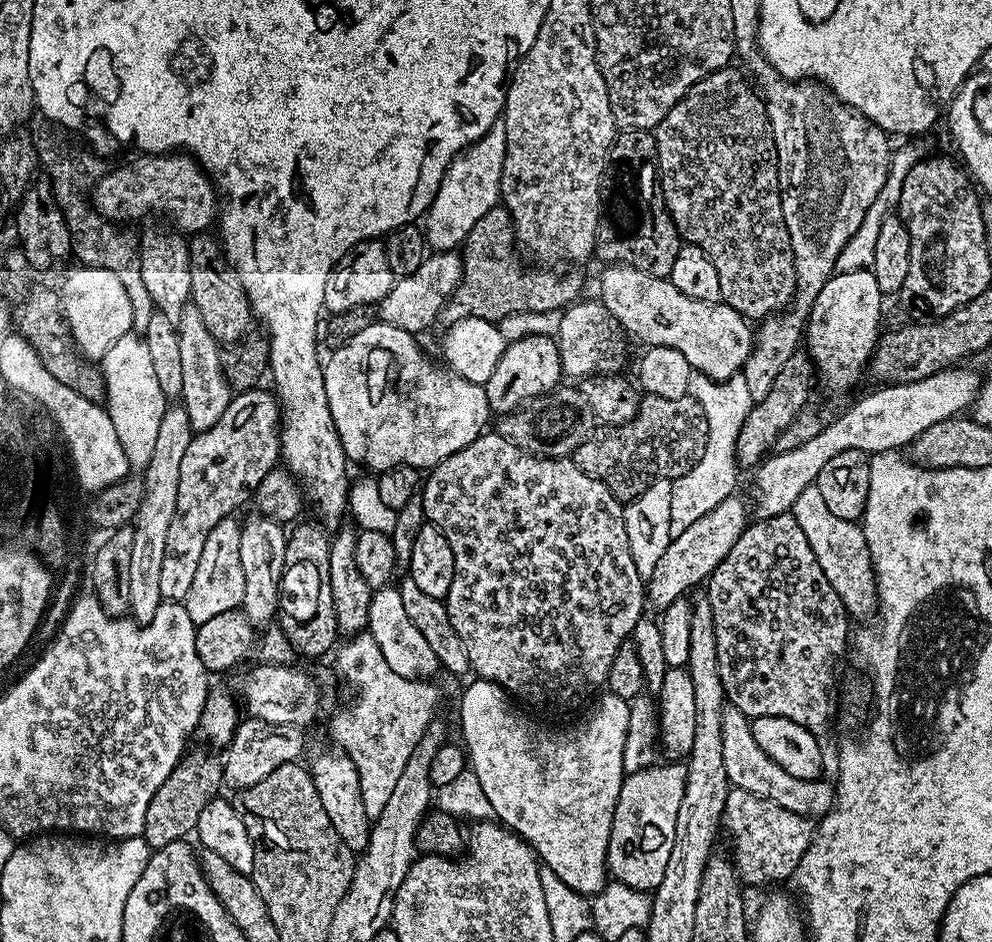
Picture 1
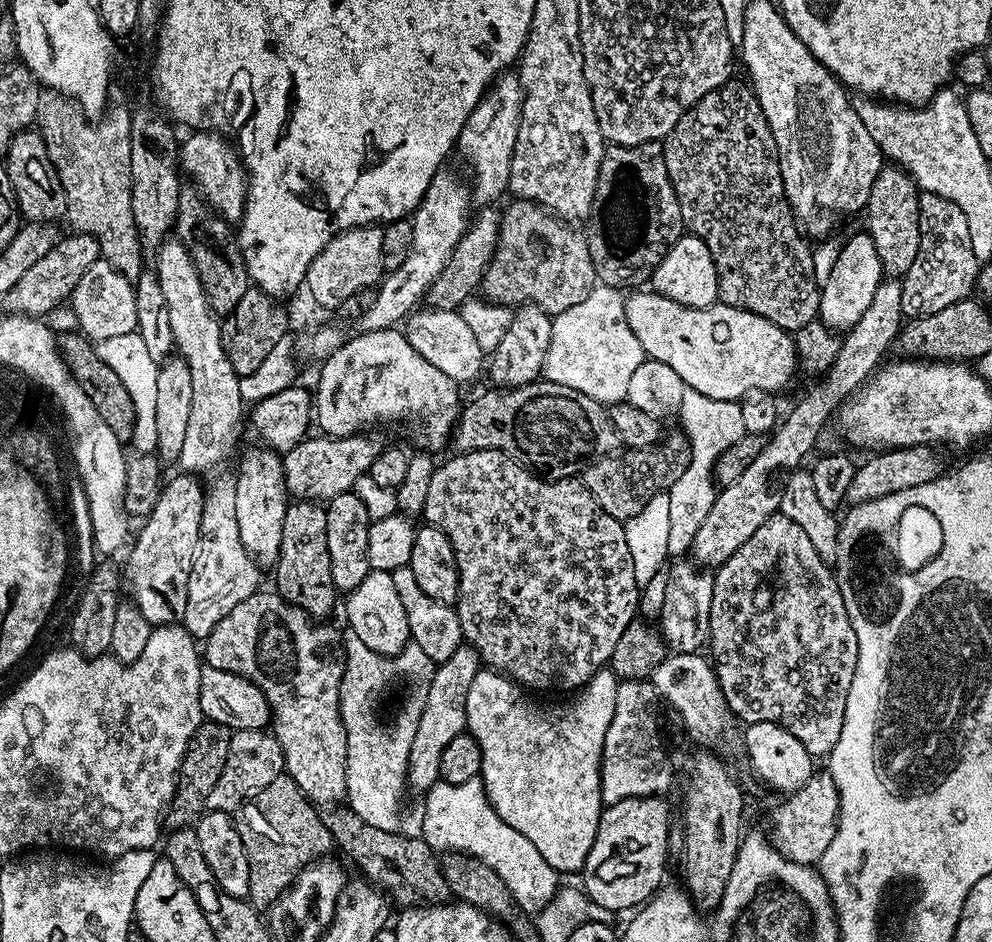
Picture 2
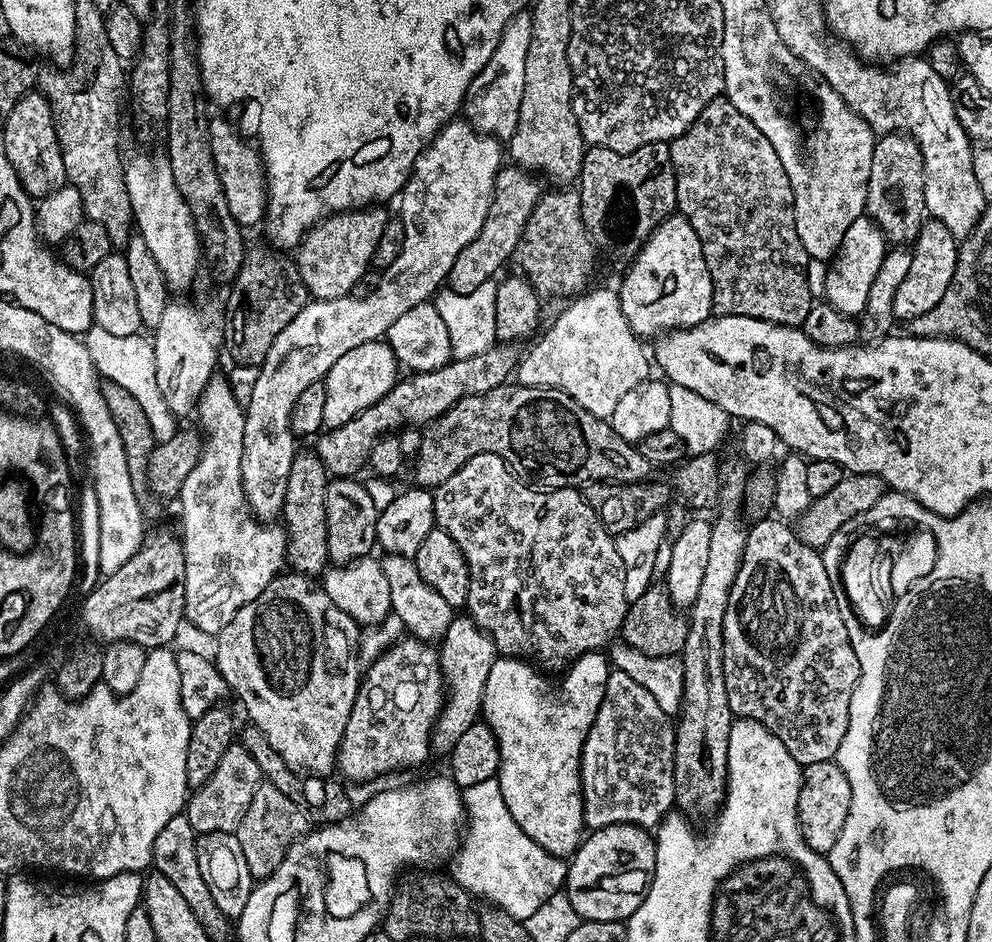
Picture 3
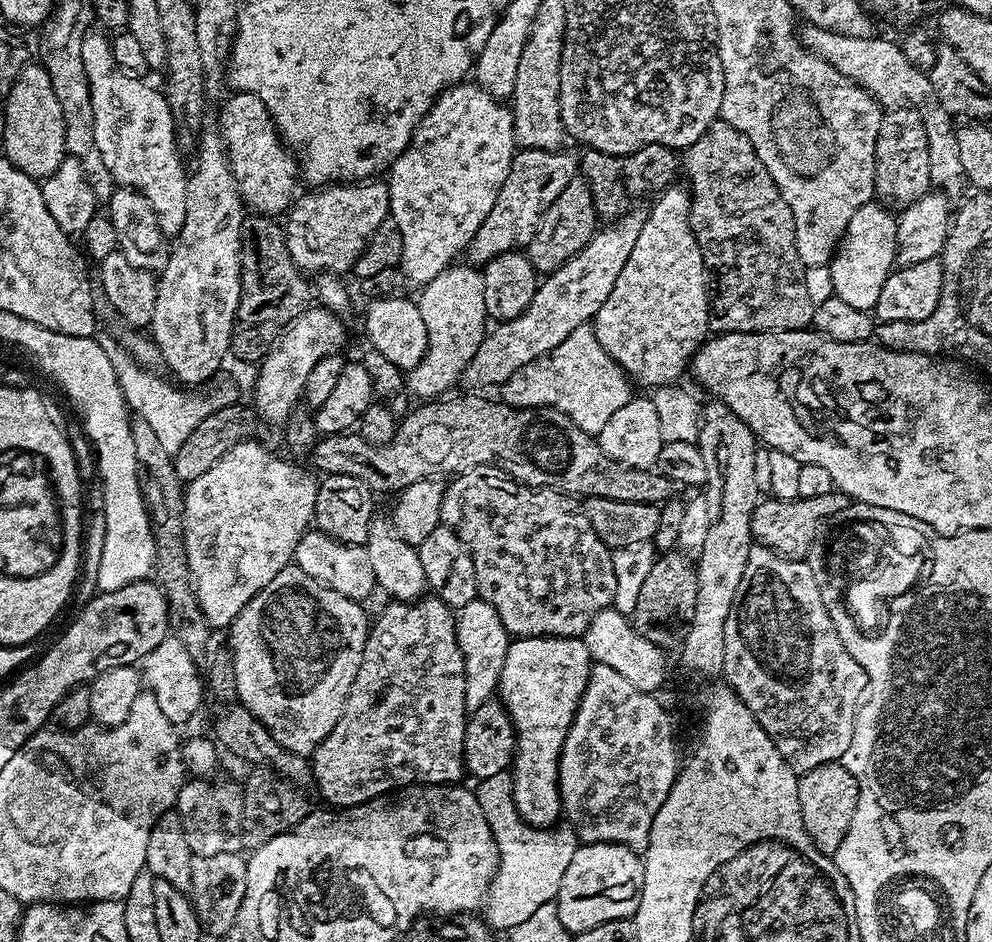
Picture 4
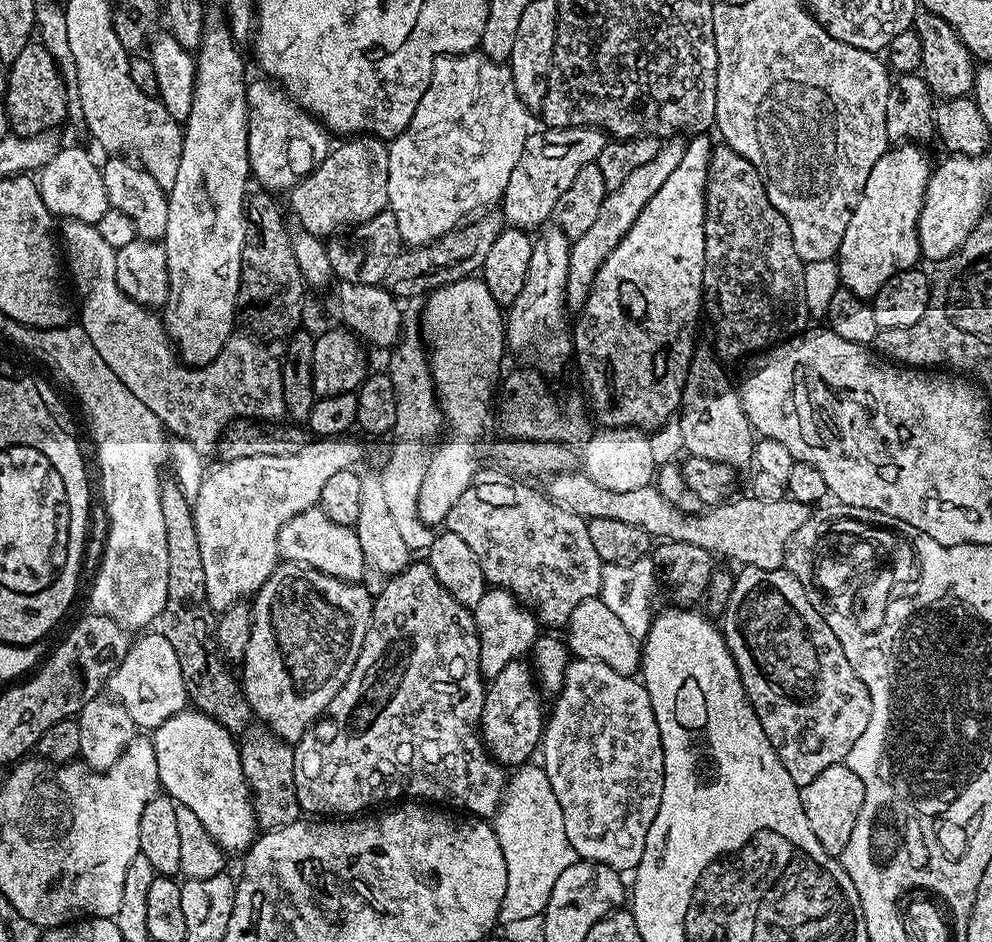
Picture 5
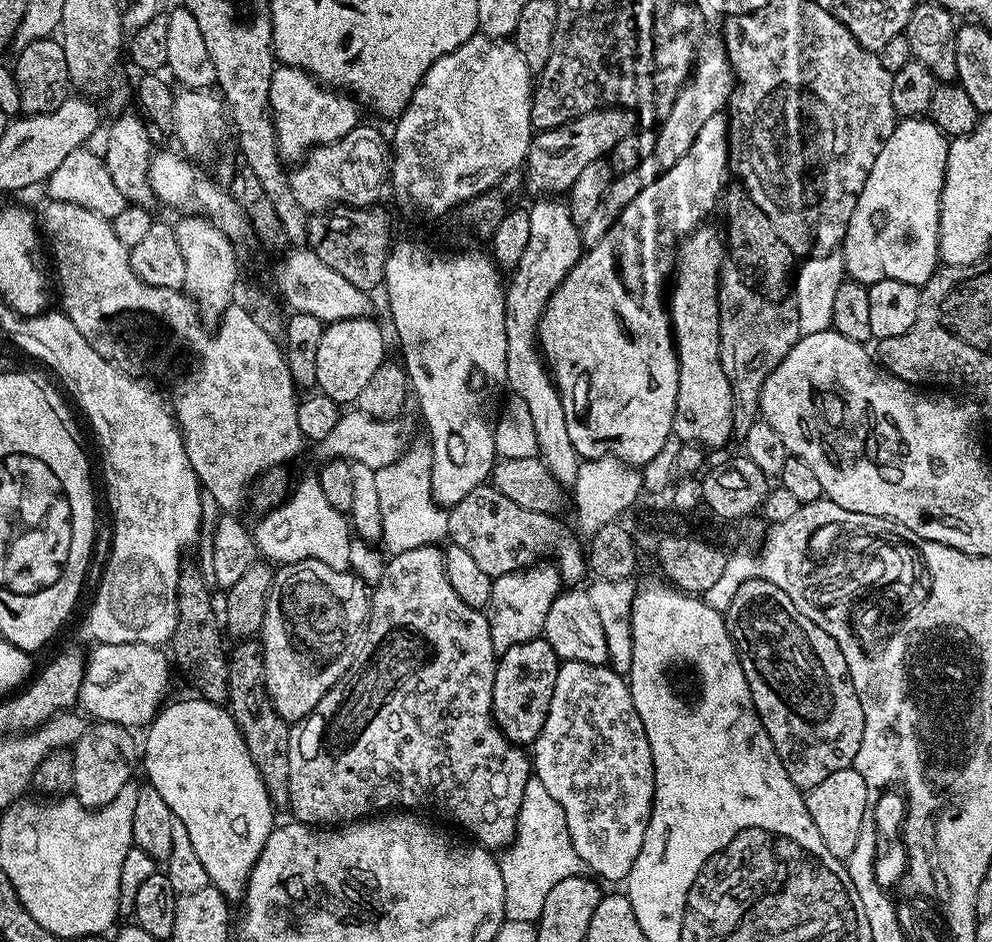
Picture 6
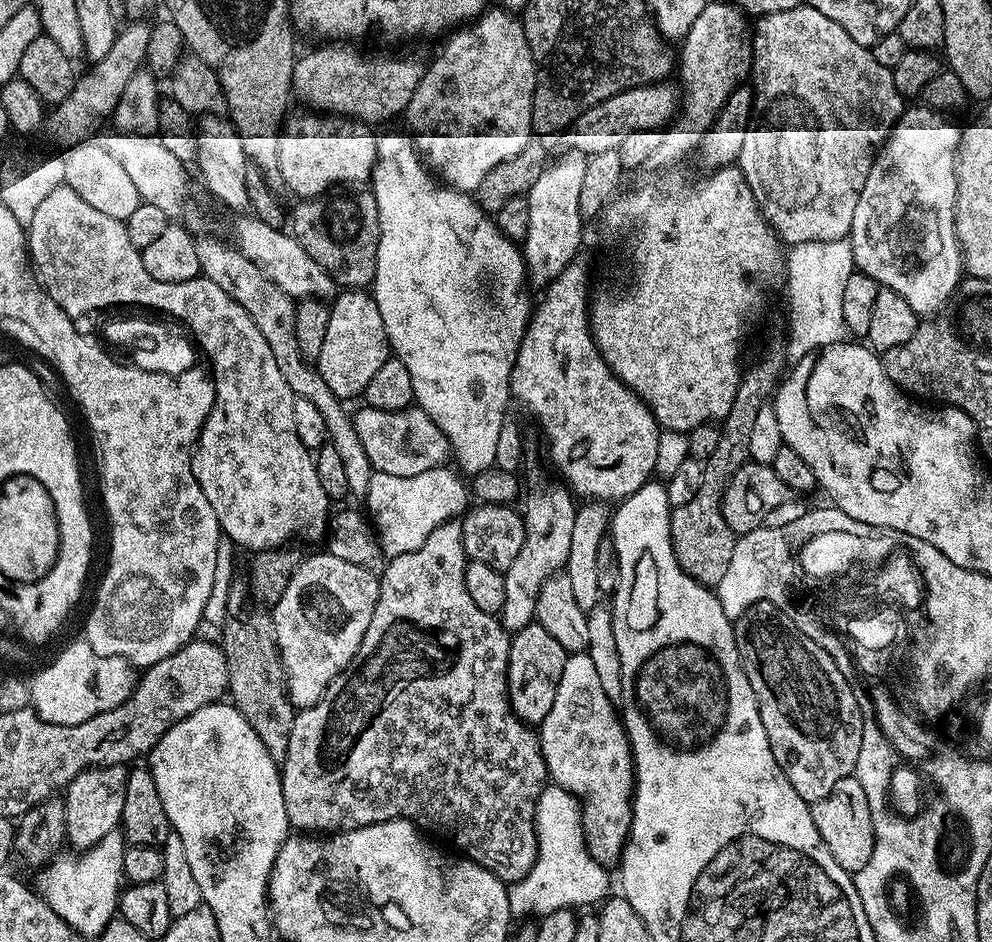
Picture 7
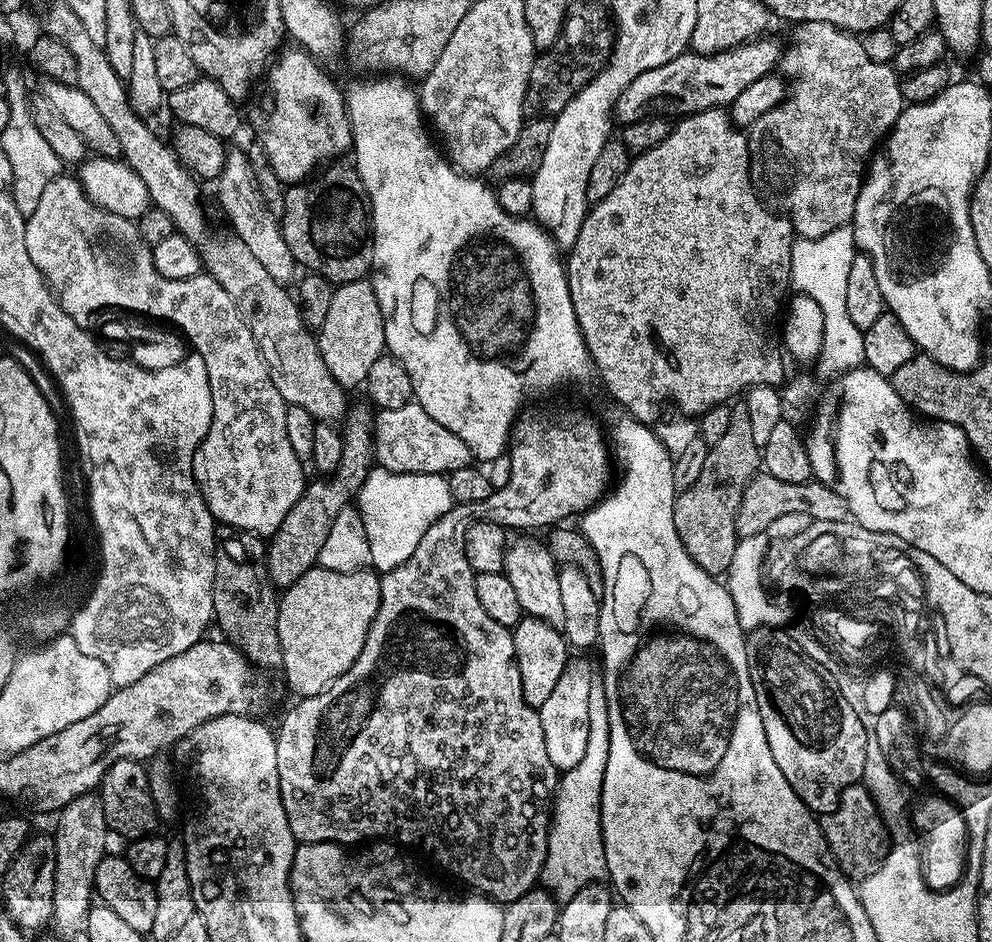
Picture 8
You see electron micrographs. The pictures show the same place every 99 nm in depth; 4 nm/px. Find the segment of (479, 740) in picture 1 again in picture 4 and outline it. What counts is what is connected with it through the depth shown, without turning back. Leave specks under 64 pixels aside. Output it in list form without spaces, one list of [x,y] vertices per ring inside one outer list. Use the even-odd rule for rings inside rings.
[[[522,636],[513,639],[502,666],[498,699],[510,714],[516,731],[516,758],[512,761],[512,797],[518,814],[534,828],[548,828],[561,819],[560,755],[566,734],[576,717],[582,694],[592,673],[593,658],[579,636]]]

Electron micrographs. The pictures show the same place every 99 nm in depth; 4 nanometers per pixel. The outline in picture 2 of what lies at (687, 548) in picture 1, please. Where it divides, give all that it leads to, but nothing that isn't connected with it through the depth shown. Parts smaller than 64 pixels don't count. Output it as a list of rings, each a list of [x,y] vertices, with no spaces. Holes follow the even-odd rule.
[[[881,279],[880,285],[874,290],[874,299],[870,302],[870,306],[866,306],[862,318],[858,318],[856,325],[847,329],[846,335],[841,339],[838,358],[834,358],[834,362],[828,367],[827,372],[817,379],[820,381],[793,406],[792,413],[785,420],[783,417],[779,427],[767,437],[762,454],[758,454],[758,458],[754,458],[754,462],[750,462],[750,466],[746,466],[746,471],[740,475],[738,482],[730,482],[717,491],[714,506],[710,506],[710,514],[706,514],[706,522],[702,522],[702,526],[694,534],[694,540],[690,547],[691,559],[697,565],[719,566],[724,564],[736,553],[738,546],[742,546],[742,542],[746,542],[746,538],[750,538],[750,534],[754,534],[754,530],[758,530],[758,526],[762,526],[762,522],[766,522],[766,518],[779,513],[786,479],[785,470],[796,470],[803,465],[800,463],[803,462],[804,456],[811,452],[812,447],[816,444],[816,439],[820,436],[820,427],[831,416],[833,419],[838,406],[843,404],[846,398],[851,397],[853,393],[862,388],[869,377],[877,371],[877,368],[885,359],[883,356],[887,352],[888,346],[891,347],[897,341],[904,319],[905,317],[902,314],[901,281],[899,279]]]

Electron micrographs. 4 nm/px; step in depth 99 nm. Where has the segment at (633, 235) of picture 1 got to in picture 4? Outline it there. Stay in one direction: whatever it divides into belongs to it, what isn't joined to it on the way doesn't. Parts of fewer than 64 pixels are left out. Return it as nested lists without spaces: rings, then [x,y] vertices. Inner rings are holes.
[[[648,144],[632,152],[629,156],[611,156],[605,152],[585,151],[578,160],[579,175],[590,186],[590,194],[594,198],[596,215],[601,221],[611,222],[618,216],[623,216],[633,207],[635,196],[643,192],[659,194],[673,183],[678,176],[678,156],[673,149],[661,144]]]

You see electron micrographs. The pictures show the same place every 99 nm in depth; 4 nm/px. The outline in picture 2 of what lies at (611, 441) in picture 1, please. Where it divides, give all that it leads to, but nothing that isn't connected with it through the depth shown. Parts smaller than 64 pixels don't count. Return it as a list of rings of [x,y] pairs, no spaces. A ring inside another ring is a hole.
[[[675,431],[669,436],[667,433],[653,448],[634,448],[603,456],[584,469],[582,479],[586,490],[590,490],[606,514],[621,522],[634,518],[634,514],[638,514],[638,510],[642,510],[642,506],[654,498],[654,494],[667,492],[674,482],[678,482],[678,478],[682,478],[682,474],[686,474],[692,451],[683,431]]]

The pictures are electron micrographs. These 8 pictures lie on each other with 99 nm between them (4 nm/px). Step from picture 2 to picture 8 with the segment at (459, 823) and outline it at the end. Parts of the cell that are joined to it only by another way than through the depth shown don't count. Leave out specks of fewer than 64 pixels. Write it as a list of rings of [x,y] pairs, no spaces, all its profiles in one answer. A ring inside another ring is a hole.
[[[593,731],[586,742],[586,754],[582,762],[567,769],[559,777],[548,826],[548,849],[542,873],[543,887],[557,901],[574,898],[578,890],[605,875],[604,843],[600,837],[600,791],[607,757],[607,735],[603,731]]]

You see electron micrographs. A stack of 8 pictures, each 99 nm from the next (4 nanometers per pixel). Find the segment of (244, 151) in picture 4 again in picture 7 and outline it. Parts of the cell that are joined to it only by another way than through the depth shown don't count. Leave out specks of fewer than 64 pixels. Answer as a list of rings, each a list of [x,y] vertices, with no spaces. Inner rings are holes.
[[[328,42],[325,48],[316,48],[313,52],[297,55],[296,65],[292,67],[292,91],[295,99],[309,104],[309,109],[324,114],[335,114],[345,118],[359,120],[369,126],[376,126],[379,120],[387,116],[399,117],[408,108],[414,90],[424,77],[425,65],[416,60],[399,60],[396,56],[372,56],[367,60],[360,52],[355,52],[344,42]]]

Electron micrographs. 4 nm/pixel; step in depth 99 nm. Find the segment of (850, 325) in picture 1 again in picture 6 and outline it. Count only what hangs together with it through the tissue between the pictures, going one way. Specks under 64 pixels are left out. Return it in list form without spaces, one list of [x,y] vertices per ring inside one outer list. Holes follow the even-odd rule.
[[[928,118],[901,119],[890,138],[886,138],[886,146],[882,146],[882,154],[874,161],[874,170],[870,170],[862,194],[858,194],[842,245],[844,270],[851,279],[866,285],[879,280],[897,280],[922,286],[936,273],[940,260],[938,218],[949,143],[949,137]]]

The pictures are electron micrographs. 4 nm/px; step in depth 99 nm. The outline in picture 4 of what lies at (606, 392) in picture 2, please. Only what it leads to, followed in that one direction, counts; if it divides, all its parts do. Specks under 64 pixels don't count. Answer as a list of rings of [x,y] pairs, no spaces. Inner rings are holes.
[[[584,325],[571,332],[548,355],[516,370],[499,385],[498,396],[512,408],[556,408],[584,433],[598,436],[614,412],[633,397],[630,386],[627,373],[598,342],[595,329]]]

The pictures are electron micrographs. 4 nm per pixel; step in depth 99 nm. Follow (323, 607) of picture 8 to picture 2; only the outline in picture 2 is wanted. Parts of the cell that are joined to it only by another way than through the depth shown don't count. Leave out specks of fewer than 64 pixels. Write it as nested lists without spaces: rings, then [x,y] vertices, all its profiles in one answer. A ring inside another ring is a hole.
[[[258,590],[253,596],[246,598],[246,602],[238,602],[238,606],[234,606],[234,610],[230,610],[230,614],[226,614],[226,618],[222,618],[222,622],[218,622],[214,626],[212,633],[203,641],[203,659],[206,661],[207,667],[238,674],[242,678],[254,682],[254,686],[258,686],[263,690],[264,697],[268,699],[270,709],[270,731],[276,737],[276,741],[282,746],[284,772],[300,787],[302,794],[306,794],[313,804],[317,806],[339,805],[349,793],[350,755],[339,702],[339,686],[342,685],[344,665],[341,657],[338,655],[338,634],[336,638],[336,632],[328,625],[328,622],[317,622],[313,617],[307,616],[301,608],[289,604],[279,592],[275,590],[264,591]]]

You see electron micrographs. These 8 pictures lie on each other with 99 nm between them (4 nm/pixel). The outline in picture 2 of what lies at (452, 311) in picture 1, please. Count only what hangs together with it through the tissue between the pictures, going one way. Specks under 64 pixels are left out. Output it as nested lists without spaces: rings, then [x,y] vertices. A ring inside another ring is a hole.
[[[509,199],[509,204],[500,212],[500,233],[490,266],[481,281],[479,291],[483,299],[491,304],[519,306],[536,304],[543,312],[555,317],[563,311],[582,302],[598,284],[594,262],[590,262],[588,237],[579,227],[569,221],[553,216],[546,208],[540,207],[535,200]]]

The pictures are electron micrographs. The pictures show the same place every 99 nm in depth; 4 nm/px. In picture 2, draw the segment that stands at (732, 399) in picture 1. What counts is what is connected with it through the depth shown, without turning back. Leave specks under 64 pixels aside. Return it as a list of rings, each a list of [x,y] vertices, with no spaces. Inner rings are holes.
[[[686,390],[682,394],[682,406],[678,413],[679,427],[685,436],[688,437],[688,445],[692,451],[690,458],[690,466],[686,466],[686,474],[682,474],[682,478],[678,478],[678,482],[674,482],[674,486],[668,489],[668,497],[670,498],[670,538],[666,541],[666,550],[669,557],[680,558],[680,556],[689,551],[694,540],[694,534],[698,532],[702,522],[706,522],[706,514],[710,514],[710,506],[714,506],[717,485],[714,483],[714,473],[716,463],[722,453],[730,446],[734,446],[738,442],[738,438],[745,436],[745,430],[742,426],[742,410],[739,403],[734,400],[719,400],[718,398],[706,398],[706,394],[698,394],[691,390]]]

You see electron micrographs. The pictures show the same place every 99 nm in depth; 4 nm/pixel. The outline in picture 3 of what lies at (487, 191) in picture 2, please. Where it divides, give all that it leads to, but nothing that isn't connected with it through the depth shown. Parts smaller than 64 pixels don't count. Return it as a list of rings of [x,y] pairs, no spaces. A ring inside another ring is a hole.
[[[519,12],[504,27],[504,36],[494,46],[490,62],[478,70],[474,82],[470,82],[468,93],[462,105],[463,119],[467,120],[477,132],[495,136],[501,141],[511,141],[518,126],[518,114],[522,106],[522,90],[526,86],[526,54],[530,54],[530,34],[532,33],[532,13]]]

